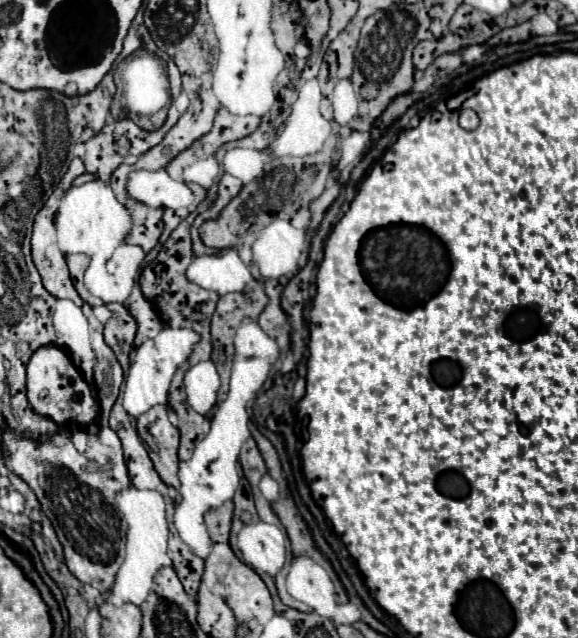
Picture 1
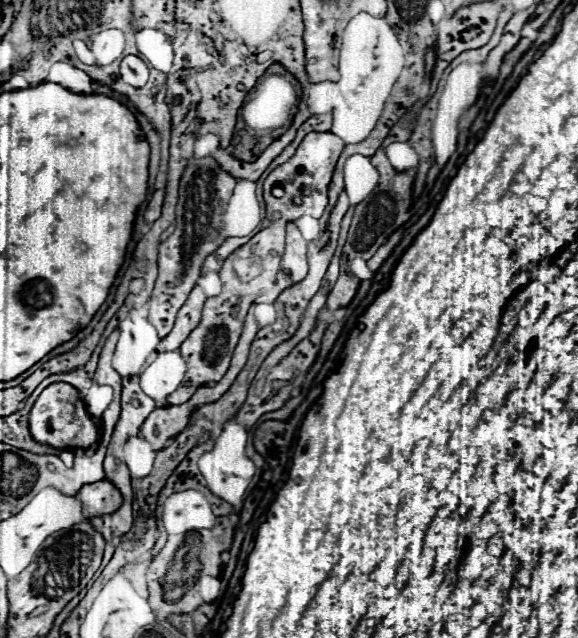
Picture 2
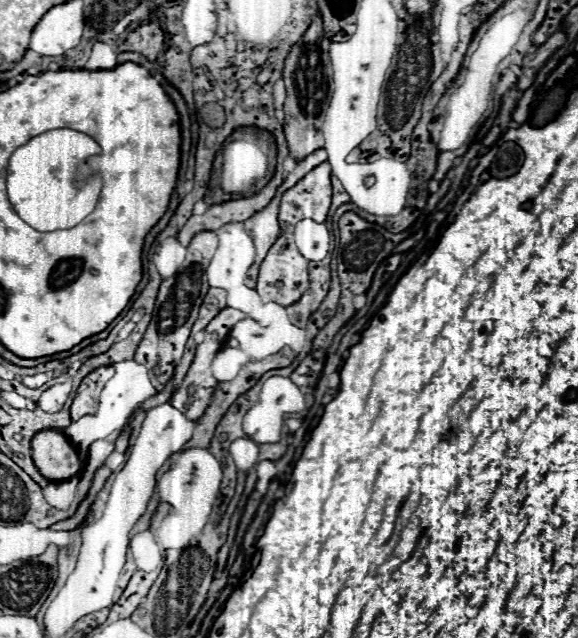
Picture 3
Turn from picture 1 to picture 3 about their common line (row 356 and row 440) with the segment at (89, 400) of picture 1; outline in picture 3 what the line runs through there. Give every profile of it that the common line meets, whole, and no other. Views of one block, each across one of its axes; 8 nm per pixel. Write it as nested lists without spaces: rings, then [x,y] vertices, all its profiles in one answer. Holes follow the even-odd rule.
[[[42,430],[32,438],[32,458],[48,480],[68,480],[80,470],[80,458],[64,432]]]

